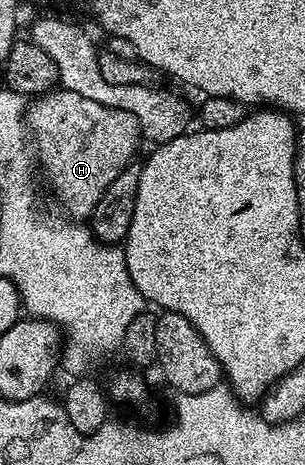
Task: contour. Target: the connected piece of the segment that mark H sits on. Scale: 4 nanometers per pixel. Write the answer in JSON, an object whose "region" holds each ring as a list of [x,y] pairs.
{"region":[[[55,88],[48,94],[35,97],[29,103],[26,115],[26,125],[32,135],[36,147],[36,162],[46,173],[46,182],[54,189],[58,202],[63,206],[71,219],[86,220],[96,208],[100,196],[104,196],[104,188],[124,172],[130,162],[135,161],[140,143],[140,131],[136,124],[136,116],[128,112],[120,112],[120,108],[108,108],[104,104],[96,104],[96,100],[87,100],[85,96],[71,90]]]}

